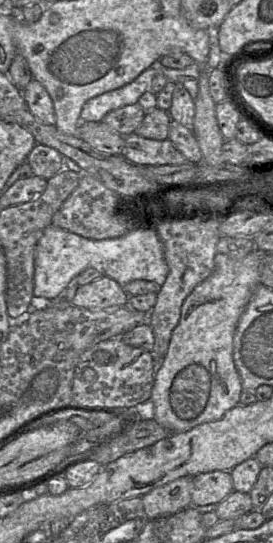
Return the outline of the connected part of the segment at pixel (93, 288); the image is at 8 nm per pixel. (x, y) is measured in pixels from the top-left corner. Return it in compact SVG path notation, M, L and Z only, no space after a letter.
M107 276L79 286L71 303L77 307L90 310L102 310L128 305L129 295L115 280Z

